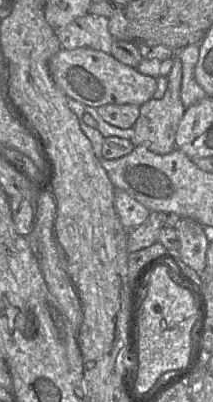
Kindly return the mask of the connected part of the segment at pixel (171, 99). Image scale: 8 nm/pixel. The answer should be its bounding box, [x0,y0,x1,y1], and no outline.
[133,56,185,155]

